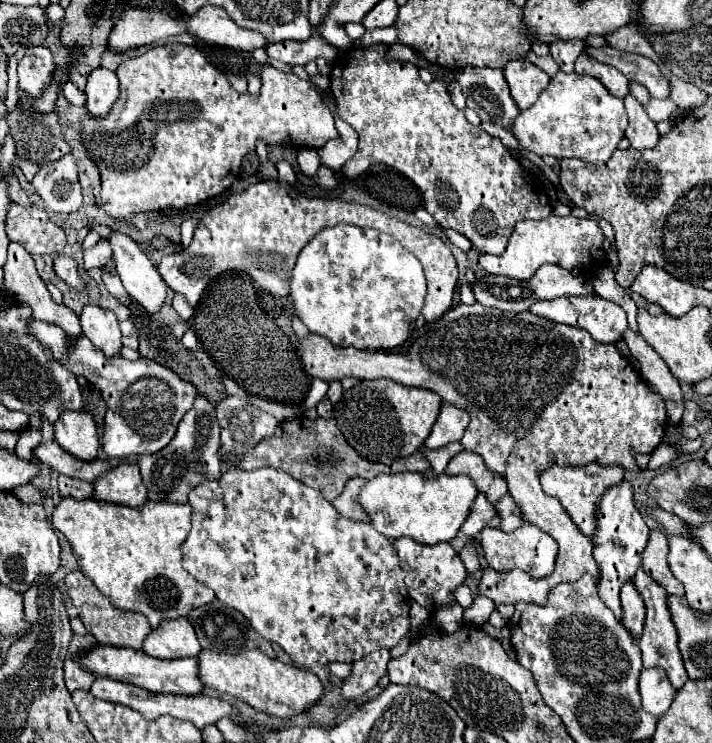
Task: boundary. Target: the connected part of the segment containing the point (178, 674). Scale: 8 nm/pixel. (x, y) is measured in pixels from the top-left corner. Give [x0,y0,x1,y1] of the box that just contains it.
[76,646,204,696]

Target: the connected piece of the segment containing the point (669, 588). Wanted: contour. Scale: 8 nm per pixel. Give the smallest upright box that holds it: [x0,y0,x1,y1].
[642,530,684,596]

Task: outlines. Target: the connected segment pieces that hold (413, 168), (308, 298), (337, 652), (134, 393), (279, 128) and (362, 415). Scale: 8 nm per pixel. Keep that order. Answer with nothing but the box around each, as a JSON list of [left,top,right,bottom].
[[330,42,552,254],[290,224,426,350],[182,468,412,668],[30,320,196,458],[82,44,338,218],[334,380,442,464]]

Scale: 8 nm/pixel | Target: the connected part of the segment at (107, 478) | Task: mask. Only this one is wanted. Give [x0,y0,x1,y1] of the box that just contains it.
[92,462,148,506]

